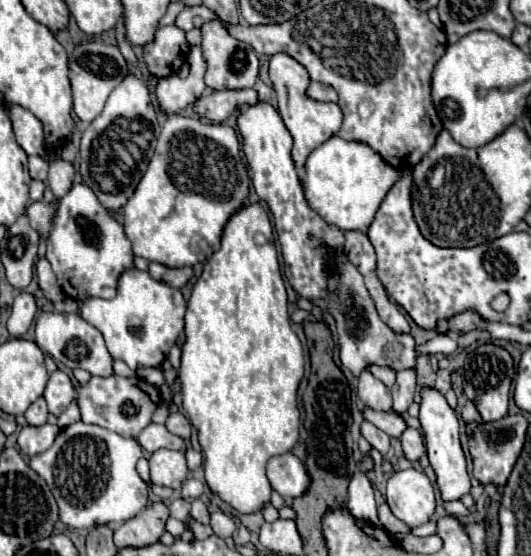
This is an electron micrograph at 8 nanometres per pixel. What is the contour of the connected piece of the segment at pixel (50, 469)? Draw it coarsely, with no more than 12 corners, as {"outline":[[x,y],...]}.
{"outline":[[79,420],[29,466],[69,528],[145,508],[135,438]]}

